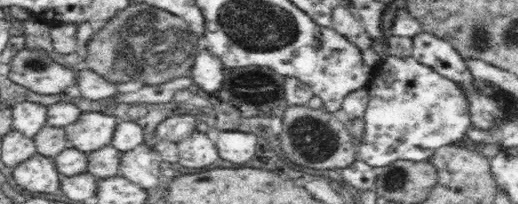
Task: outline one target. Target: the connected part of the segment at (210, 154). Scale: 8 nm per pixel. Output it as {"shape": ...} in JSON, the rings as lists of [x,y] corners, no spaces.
{"shape":[[[191,134],[186,140],[177,143],[179,162],[177,166],[184,168],[206,168],[222,164],[214,142],[206,134]]]}

